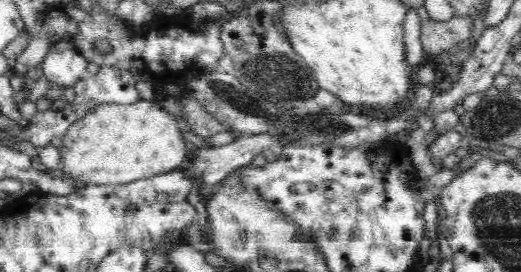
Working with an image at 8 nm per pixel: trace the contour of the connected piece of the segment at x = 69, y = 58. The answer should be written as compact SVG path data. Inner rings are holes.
M72 40L56 41L41 64L43 76L65 88L83 78L87 62L78 48Z

